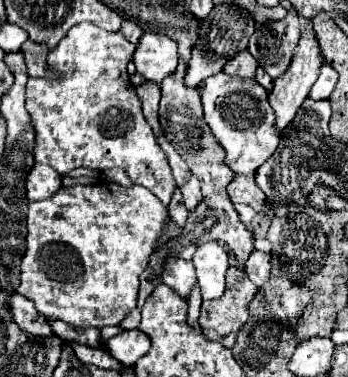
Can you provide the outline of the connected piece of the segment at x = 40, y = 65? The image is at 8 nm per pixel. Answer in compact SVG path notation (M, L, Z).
M26 41L22 43L22 55L26 59L26 67L28 67L28 75L32 77L38 77L42 73L46 73L48 65L46 65L46 55L50 53L50 49L46 45L40 45L40 43L32 43L32 41Z

